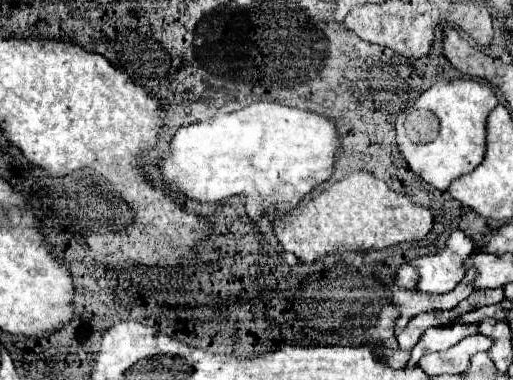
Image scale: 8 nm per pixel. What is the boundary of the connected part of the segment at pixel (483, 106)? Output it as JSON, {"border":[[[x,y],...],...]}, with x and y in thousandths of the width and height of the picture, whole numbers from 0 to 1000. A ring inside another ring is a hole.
{"border":[[[856,211],[836,237],[828,237],[809,274],[778,300],[774,311],[774,374],[786,416],[797,442],[821,463],[832,484],[844,484],[856,500],[871,500],[875,484],[903,458],[922,453],[945,416],[945,358],[949,358],[949,305],[969,279],[965,242],[930,211]]]}

